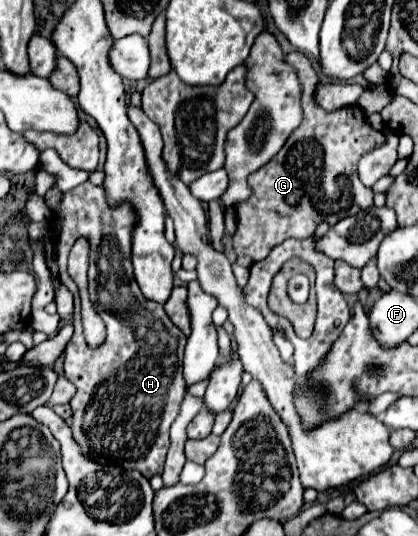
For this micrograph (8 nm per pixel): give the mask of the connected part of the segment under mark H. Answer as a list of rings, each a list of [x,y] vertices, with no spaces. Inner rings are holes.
[[[85,182],[63,194],[61,206],[53,216],[63,218],[57,250],[59,279],[75,296],[75,334],[65,350],[65,376],[77,386],[77,394],[69,402],[73,410],[73,440],[87,458],[93,458],[99,464],[117,464],[123,470],[139,470],[145,478],[151,478],[163,472],[169,448],[169,426],[175,420],[179,402],[185,394],[183,348],[187,338],[167,318],[161,304],[143,302],[143,298],[137,296],[139,292],[133,290],[133,282],[121,282],[119,286],[119,260],[123,260],[121,256],[131,254],[131,210],[127,210],[127,206],[107,210],[103,188]],[[79,236],[85,236],[91,242],[89,296],[107,326],[107,340],[95,350],[89,348],[83,338],[79,292],[67,274],[69,252],[73,240]],[[131,302],[135,308],[131,314],[133,318],[129,316]]]

